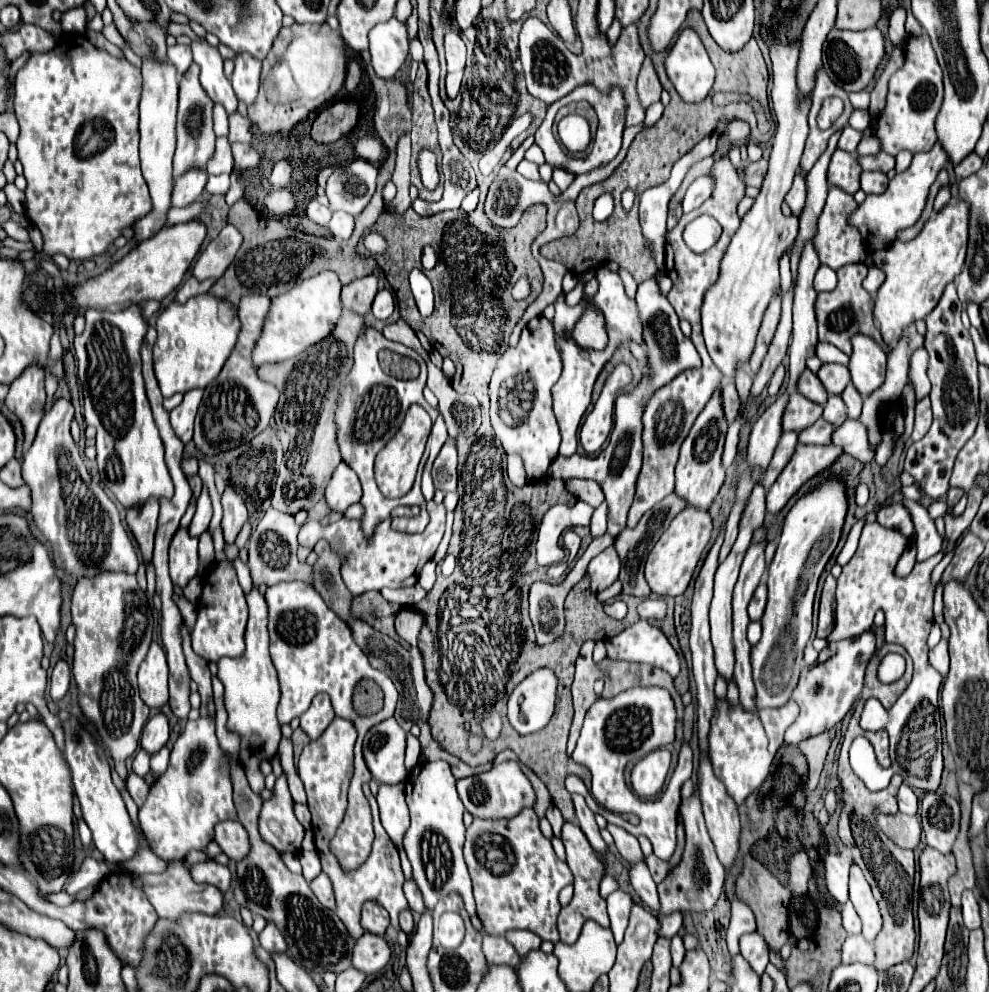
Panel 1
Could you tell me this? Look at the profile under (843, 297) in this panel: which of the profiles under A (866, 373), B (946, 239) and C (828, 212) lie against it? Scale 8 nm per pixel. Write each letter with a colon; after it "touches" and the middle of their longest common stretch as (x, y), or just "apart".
A: touches (865, 334)
B: touches (875, 323)
C: touches (850, 264)

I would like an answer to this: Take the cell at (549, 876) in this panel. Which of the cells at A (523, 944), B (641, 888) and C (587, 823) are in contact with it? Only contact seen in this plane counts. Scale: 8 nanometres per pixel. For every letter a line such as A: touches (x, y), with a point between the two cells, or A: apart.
A: touches (525, 930)
B: apart
C: apart

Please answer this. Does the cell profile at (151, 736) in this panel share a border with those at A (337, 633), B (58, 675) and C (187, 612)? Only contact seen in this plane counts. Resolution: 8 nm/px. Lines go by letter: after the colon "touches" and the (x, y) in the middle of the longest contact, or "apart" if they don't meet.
A: apart
B: apart
C: apart

